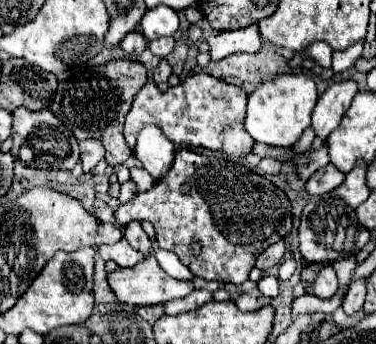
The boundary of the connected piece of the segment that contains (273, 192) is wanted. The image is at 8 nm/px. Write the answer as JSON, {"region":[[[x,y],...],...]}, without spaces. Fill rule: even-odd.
{"region":[[[185,148],[177,150],[173,166],[169,174],[155,182],[155,186],[143,194],[137,194],[131,202],[121,204],[115,212],[115,218],[121,226],[129,224],[131,220],[149,220],[155,226],[157,232],[157,244],[163,250],[175,252],[179,260],[195,274],[205,280],[217,280],[217,282],[231,282],[231,284],[243,284],[249,278],[249,272],[257,260],[257,254],[265,252],[273,242],[283,240],[291,232],[291,204],[283,190],[279,190],[275,184],[271,184],[261,174],[247,168],[241,160],[225,160],[215,156],[201,156],[195,152],[189,152]],[[181,184],[191,184],[191,194],[181,194]],[[193,240],[199,240],[203,250],[199,256],[189,254],[189,244]]]}

